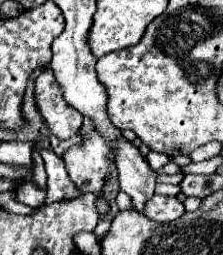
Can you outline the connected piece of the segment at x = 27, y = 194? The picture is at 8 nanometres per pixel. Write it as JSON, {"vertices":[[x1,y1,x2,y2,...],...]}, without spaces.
{"vertices":[[26,181,26,183,22,185,22,189,18,189,16,197,18,197,18,201,22,201,24,205,42,207,42,205,44,205,44,197,46,197,46,189,40,189,34,181]]}

